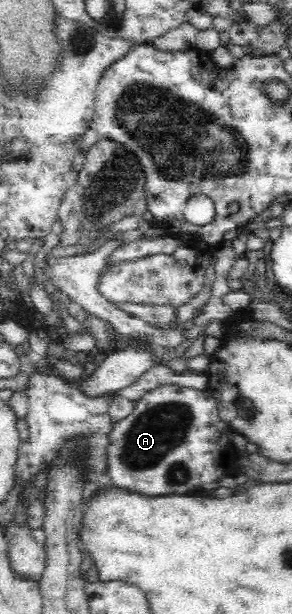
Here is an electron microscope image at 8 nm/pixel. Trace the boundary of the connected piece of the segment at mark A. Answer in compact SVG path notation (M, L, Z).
M162 383L159 386L147 390L146 394L139 396L139 398L133 400L133 410L121 418L121 420L113 421L110 427L110 432L107 436L107 446L105 448L105 471L107 476L110 476L113 485L125 487L129 490L137 490L142 494L149 496L157 495L171 495L171 494L185 494L189 495L199 492L203 496L212 497L215 494L217 488L221 488L221 480L225 476L231 476L241 472L239 466L237 466L236 460L238 459L239 452L236 447L229 442L229 432L232 430L231 426L228 425L221 415L218 413L219 401L212 390L197 390L191 386L183 386L180 383Z

